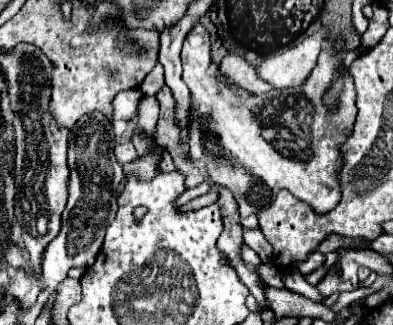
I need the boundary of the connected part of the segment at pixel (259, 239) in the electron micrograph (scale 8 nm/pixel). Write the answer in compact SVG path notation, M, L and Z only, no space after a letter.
M245 229L243 233L244 243L253 249L261 258L263 263L273 259L273 248L265 239L260 229Z

